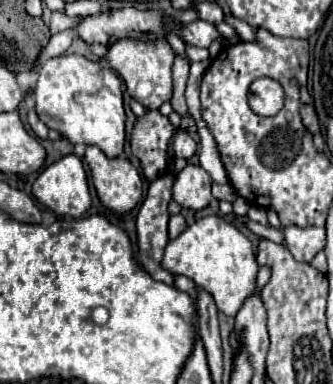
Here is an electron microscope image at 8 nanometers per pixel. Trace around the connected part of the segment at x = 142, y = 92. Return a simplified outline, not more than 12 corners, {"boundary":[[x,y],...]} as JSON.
{"boundary":[[120,40],[106,60],[148,110],[172,98],[174,50]]}

